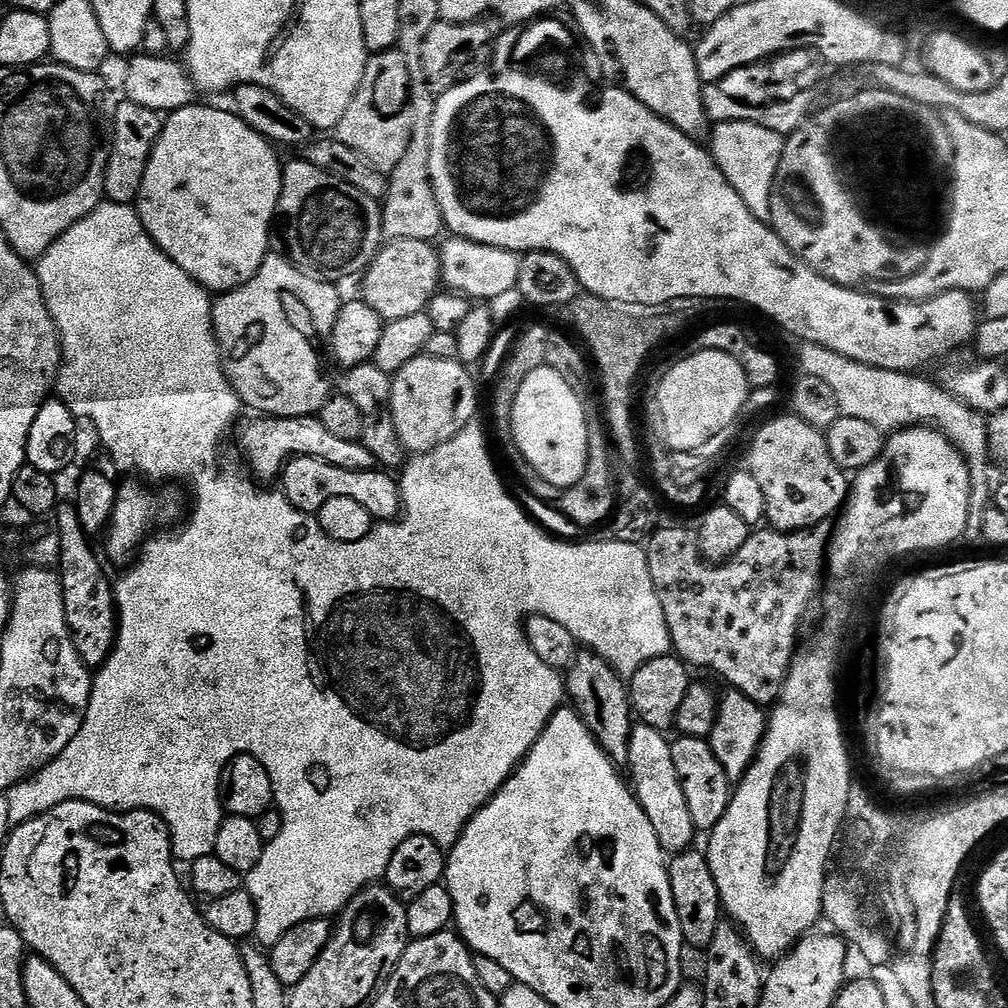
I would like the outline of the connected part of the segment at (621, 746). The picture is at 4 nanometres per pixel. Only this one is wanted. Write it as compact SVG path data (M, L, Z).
M595 654L577 655L566 672L566 696L601 748L613 758L627 757L634 713L630 707L629 689L615 670Z

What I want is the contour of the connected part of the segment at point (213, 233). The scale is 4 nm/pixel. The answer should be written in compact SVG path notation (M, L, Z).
M193 102L164 120L164 128L144 167L134 207L150 239L209 293L223 294L242 287L270 255L268 231L274 228L282 175L282 160L275 151L266 137L229 109L227 112Z

